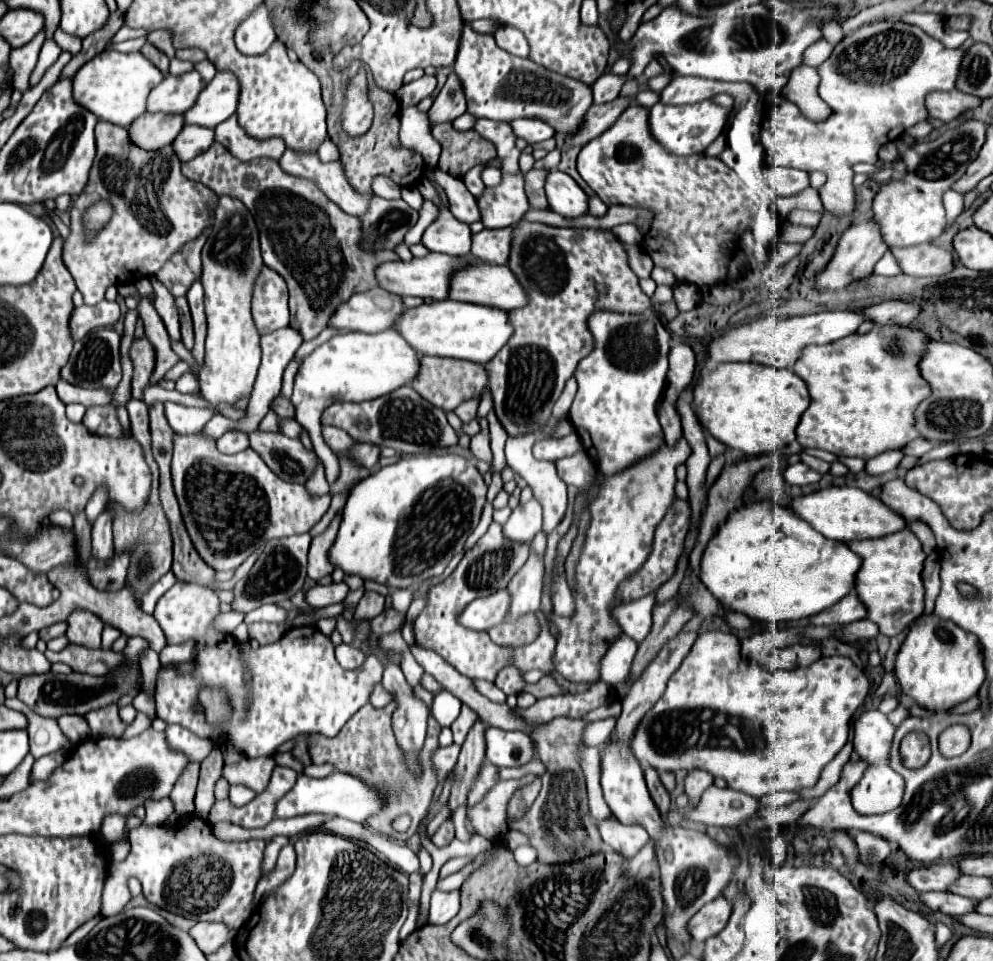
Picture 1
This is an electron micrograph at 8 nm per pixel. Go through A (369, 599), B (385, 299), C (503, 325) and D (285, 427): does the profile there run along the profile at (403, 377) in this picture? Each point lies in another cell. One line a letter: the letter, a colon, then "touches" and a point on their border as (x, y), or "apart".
A: apart
B: touches (366, 332)
C: touches (407, 342)
D: touches (298, 422)

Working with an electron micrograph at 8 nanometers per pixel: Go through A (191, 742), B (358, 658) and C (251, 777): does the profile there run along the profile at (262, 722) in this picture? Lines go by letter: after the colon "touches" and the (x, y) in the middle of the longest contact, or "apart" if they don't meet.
A: touches (190, 730)
B: touches (343, 666)
C: touches (258, 757)

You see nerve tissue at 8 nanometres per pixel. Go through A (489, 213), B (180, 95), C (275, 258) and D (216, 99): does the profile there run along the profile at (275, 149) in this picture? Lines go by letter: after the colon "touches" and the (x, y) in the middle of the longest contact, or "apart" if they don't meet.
A: apart
B: apart
C: touches (243, 160)
D: touches (224, 120)

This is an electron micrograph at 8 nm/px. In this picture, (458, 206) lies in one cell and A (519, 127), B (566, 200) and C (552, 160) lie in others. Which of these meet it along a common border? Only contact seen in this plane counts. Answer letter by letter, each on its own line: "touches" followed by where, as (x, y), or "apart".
A: apart
B: apart
C: apart

